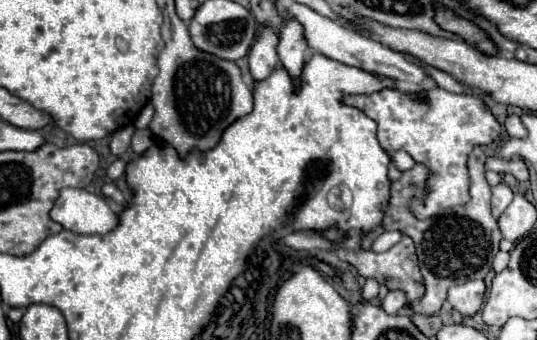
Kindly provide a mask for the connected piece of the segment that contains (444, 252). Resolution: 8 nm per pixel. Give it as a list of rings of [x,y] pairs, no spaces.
[[[476,146],[468,158],[468,170],[472,178],[472,186],[470,186],[472,200],[466,206],[450,208],[428,220],[418,220],[408,210],[412,196],[420,196],[422,188],[426,186],[428,168],[422,164],[416,164],[414,168],[402,172],[402,176],[396,182],[392,182],[390,202],[388,202],[382,226],[384,230],[400,230],[402,234],[408,234],[416,244],[418,262],[420,262],[424,288],[426,288],[424,296],[412,302],[412,310],[418,314],[438,314],[450,286],[464,284],[466,280],[474,280],[474,278],[484,278],[492,268],[492,260],[498,254],[498,244],[502,236],[498,230],[498,222],[490,212],[490,186],[484,178],[484,172],[486,172],[484,160],[486,160],[486,154],[482,152],[480,146]]]

